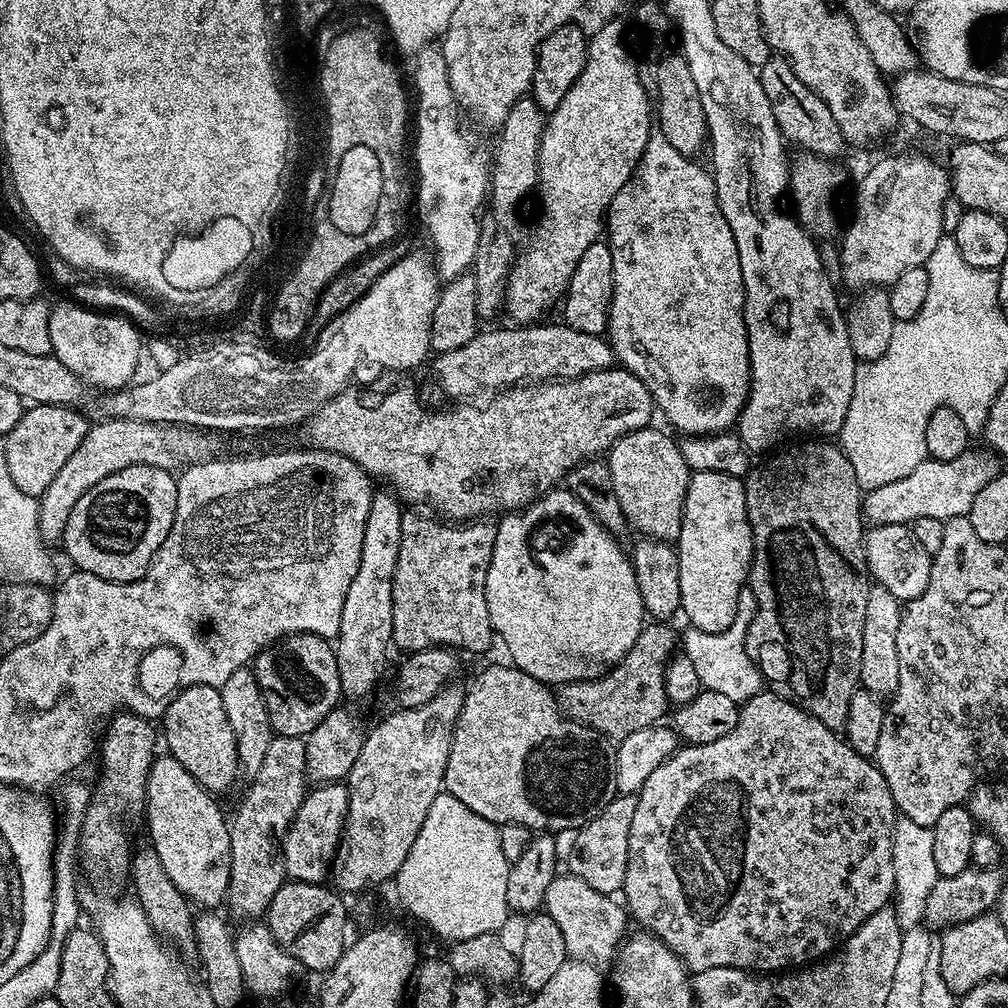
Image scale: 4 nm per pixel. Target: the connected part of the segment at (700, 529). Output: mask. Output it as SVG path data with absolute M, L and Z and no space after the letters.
M692 472L688 478L688 489L686 490L686 502L682 510L682 526L680 534L674 541L674 547L678 554L678 582L682 586L680 595L680 607L683 615L688 615L687 623L693 628L703 632L726 632L733 627L732 624L740 612L740 594L745 591L748 582L748 572L752 568L752 531L746 514L746 494L744 493L744 481L739 476L730 474L718 474L717 472Z

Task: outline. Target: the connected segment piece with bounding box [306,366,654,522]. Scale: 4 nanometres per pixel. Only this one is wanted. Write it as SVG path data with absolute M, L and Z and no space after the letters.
M613 366L611 368L603 368L597 372L591 372L585 376L579 376L573 380L545 380L543 382L525 382L519 386L513 386L503 394L497 395L489 408L471 408L471 403L460 402L457 408L448 408L445 412L427 412L424 409L422 401L416 397L416 388L412 384L407 384L406 381L400 380L399 375L384 374L381 380L373 382L369 388L356 388L357 386L349 386L343 392L339 392L337 396L332 396L317 412L313 412L306 421L308 427L307 443L313 448L321 448L324 452L337 452L346 458L350 458L366 473L373 481L385 480L387 487L395 492L397 497L405 505L420 506L416 504L429 504L441 517L447 518L452 522L472 522L477 518L488 518L491 512L500 512L499 514L507 514L517 510L523 510L537 500L540 496L545 496L547 492L552 491L565 479L569 468L577 468L579 464L583 464L586 460L599 457L601 454L607 453L612 445L616 444L631 432L637 432L640 428L647 428L653 423L652 412L654 416L654 405L650 390L646 390L646 386L632 372L627 372L622 366Z

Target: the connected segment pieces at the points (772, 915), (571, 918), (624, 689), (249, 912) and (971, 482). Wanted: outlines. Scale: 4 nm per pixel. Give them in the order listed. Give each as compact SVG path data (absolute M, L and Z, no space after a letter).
M762 690L754 698L740 704L738 726L734 726L734 730L730 730L730 734L716 739L715 742L677 747L676 753L668 756L666 762L662 762L662 766L658 766L658 770L654 770L654 774L650 774L650 778L646 778L646 782L641 786L639 792L635 793L638 798L638 806L634 810L634 822L630 822L630 850L626 862L626 882L622 889L622 897L624 896L625 900L623 903L626 905L631 919L633 916L640 923L637 925L643 931L652 933L666 946L670 946L670 950L674 950L674 954L684 963L689 973L695 974L702 970L714 970L715 968L746 968L757 974L779 974L785 970L795 970L801 966L808 966L827 957L829 953L839 948L849 936L854 934L854 930L858 930L858 926L862 926L862 922L866 922L866 918L870 918L870 914L889 907L896 890L893 869L894 826L898 819L896 803L890 794L890 786L886 786L886 778L882 778L875 763L869 757L855 752L848 745L847 739L840 737L839 740L836 736L839 735L833 729L818 722L818 718L814 718L797 704L791 704L786 698L777 696L771 690Z
M558 874L544 891L542 908L547 916L558 922L558 930L562 930L562 938L566 938L569 957L604 966L615 957L626 936L625 909L619 903L616 905L614 901L612 896L594 890L594 886L586 886L582 878L571 874Z
M668 622L645 623L634 646L604 675L559 685L560 711L612 742L626 739L634 730L661 723L670 708L664 671L678 648L678 632L670 625Z
M275 735L234 816L229 821L231 878L226 902L241 920L263 917L274 895L286 882L280 846L292 825L294 814L304 801L307 789L306 752L299 736Z
M969 450L958 454L958 458L949 460L933 460L925 458L906 478L898 478L898 482L886 482L886 486L871 489L863 497L862 515L869 525L906 524L918 518L938 518L949 520L959 516L967 516L974 498L982 491L982 486L990 482L990 478L999 476L1002 461L995 452Z

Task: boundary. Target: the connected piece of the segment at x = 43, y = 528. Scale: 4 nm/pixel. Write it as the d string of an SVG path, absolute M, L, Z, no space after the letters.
M102 420L93 423L88 429L86 438L82 438L82 442L78 442L78 450L74 450L74 454L70 454L70 458L66 458L62 470L58 470L58 474L54 474L54 482L50 482L50 486L46 486L46 490L38 497L38 522L40 523L41 538L45 542L59 541L66 530L70 510L74 510L74 502L78 502L78 498L82 498L82 494L86 494L86 490L90 490L90 486L94 486L102 478L106 478L118 470L126 470L126 466L141 464L175 473L177 470L187 468L189 464L201 464L204 460L209 459L211 453L208 452L212 448L208 436L207 431L190 428L186 424L151 424L138 420Z

